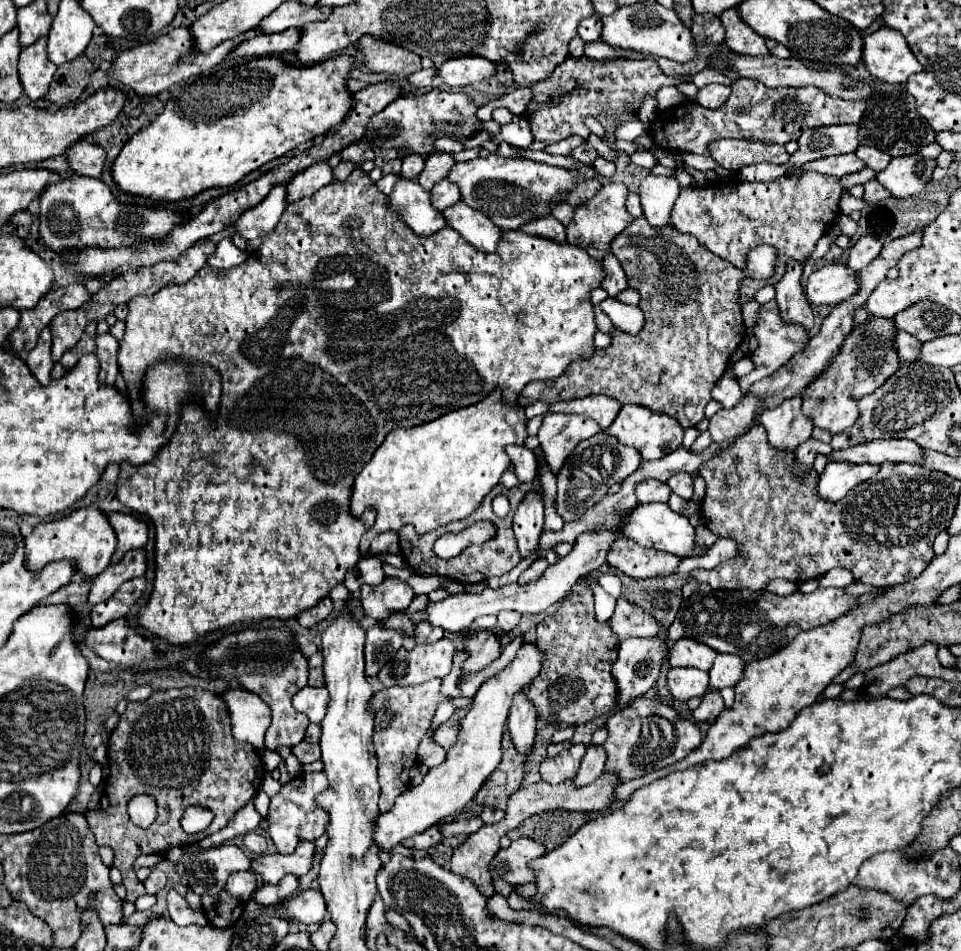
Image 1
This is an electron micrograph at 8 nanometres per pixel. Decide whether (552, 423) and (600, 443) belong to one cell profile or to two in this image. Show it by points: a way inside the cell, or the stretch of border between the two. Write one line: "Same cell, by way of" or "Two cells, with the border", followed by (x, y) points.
Two cells, with the border (556, 474), (563, 467), (567, 456), (579, 445), (579, 442), (588, 440), (595, 436), (595, 434), (600, 434), (604, 431)

